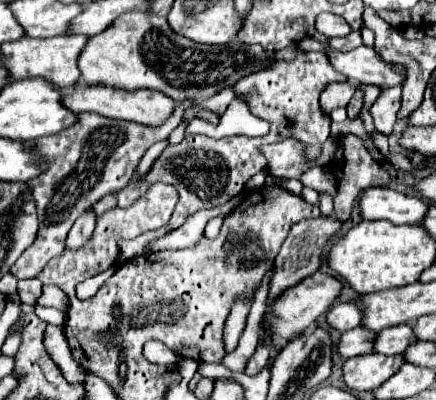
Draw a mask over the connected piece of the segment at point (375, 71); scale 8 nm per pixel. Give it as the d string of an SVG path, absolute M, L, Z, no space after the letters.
M326 44L326 50L330 64L340 74L348 76L352 82L364 82L388 88L388 86L402 86L406 80L406 74L398 72L394 62L384 62L380 54L376 54L374 46L362 44L350 52L334 52Z

